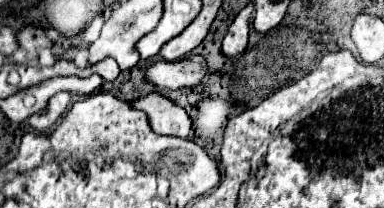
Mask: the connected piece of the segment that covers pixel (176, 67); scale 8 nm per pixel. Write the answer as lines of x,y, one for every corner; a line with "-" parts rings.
188,55
178,61
158,61
144,73
144,81
164,89
184,89
202,83
206,61
200,55

